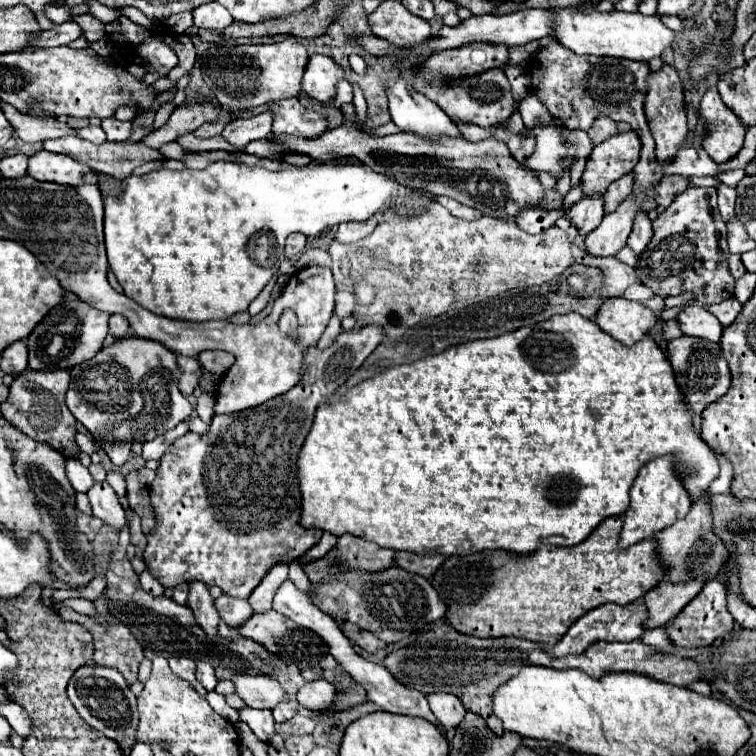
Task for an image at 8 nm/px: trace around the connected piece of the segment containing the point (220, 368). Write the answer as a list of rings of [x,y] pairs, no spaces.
[[[205,350],[199,354],[199,362],[203,364],[203,368],[217,376],[223,376],[233,366],[233,360],[233,354],[223,350]]]

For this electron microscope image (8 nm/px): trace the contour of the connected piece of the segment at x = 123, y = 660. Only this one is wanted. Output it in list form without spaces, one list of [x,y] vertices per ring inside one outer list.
[[[101,596],[99,600],[95,600],[95,606],[97,606],[99,616],[105,618],[105,622],[109,624],[107,630],[105,630],[93,616],[77,614],[77,612],[71,610],[71,608],[59,606],[57,612],[59,612],[59,616],[61,616],[63,620],[79,622],[81,626],[85,626],[85,628],[93,634],[93,640],[95,640],[95,656],[93,656],[93,660],[95,660],[95,664],[99,664],[99,666],[109,666],[109,668],[117,668],[117,670],[125,676],[127,684],[133,684],[133,682],[137,680],[137,670],[139,670],[139,664],[141,664],[141,660],[143,660],[143,648],[139,648],[139,644],[137,644],[137,640],[131,636],[129,628],[125,628],[125,626],[119,624],[117,620],[113,620],[113,616],[107,612],[107,600],[105,600],[105,596]]]

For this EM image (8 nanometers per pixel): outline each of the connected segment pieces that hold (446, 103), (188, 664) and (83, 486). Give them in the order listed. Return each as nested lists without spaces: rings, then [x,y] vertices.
[[[405,68],[405,70],[397,70],[397,74],[401,74],[403,78],[409,78],[413,82],[413,86],[423,92],[429,100],[433,100],[435,104],[439,104],[439,108],[449,116],[449,118],[455,118],[455,120],[461,120],[461,122],[471,122],[471,124],[477,124],[477,126],[483,126],[483,128],[491,128],[499,122],[505,122],[515,110],[517,110],[517,100],[511,92],[511,84],[503,72],[503,68],[493,68],[493,70],[487,70],[479,76],[469,76],[469,78],[463,78],[463,80],[457,80],[455,84],[449,84],[445,88],[439,88],[437,84],[423,84],[423,80],[419,80],[417,72],[413,68]]]
[[[171,658],[169,666],[177,676],[195,684],[195,662],[193,660],[189,660],[189,658]]]
[[[67,460],[65,468],[67,468],[67,478],[71,480],[75,492],[89,492],[89,488],[93,486],[89,470],[79,460]]]

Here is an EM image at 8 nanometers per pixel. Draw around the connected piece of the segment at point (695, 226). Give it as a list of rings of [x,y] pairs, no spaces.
[[[691,186],[683,194],[679,194],[673,200],[673,204],[663,214],[659,214],[659,218],[653,222],[653,236],[651,236],[647,248],[643,250],[643,254],[639,254],[635,272],[641,280],[641,284],[649,286],[657,296],[665,298],[665,296],[679,296],[679,294],[691,292],[699,304],[711,306],[711,304],[729,300],[733,296],[735,278],[731,276],[731,272],[727,268],[727,254],[729,254],[727,228],[719,214],[719,208],[717,208],[715,188]]]

